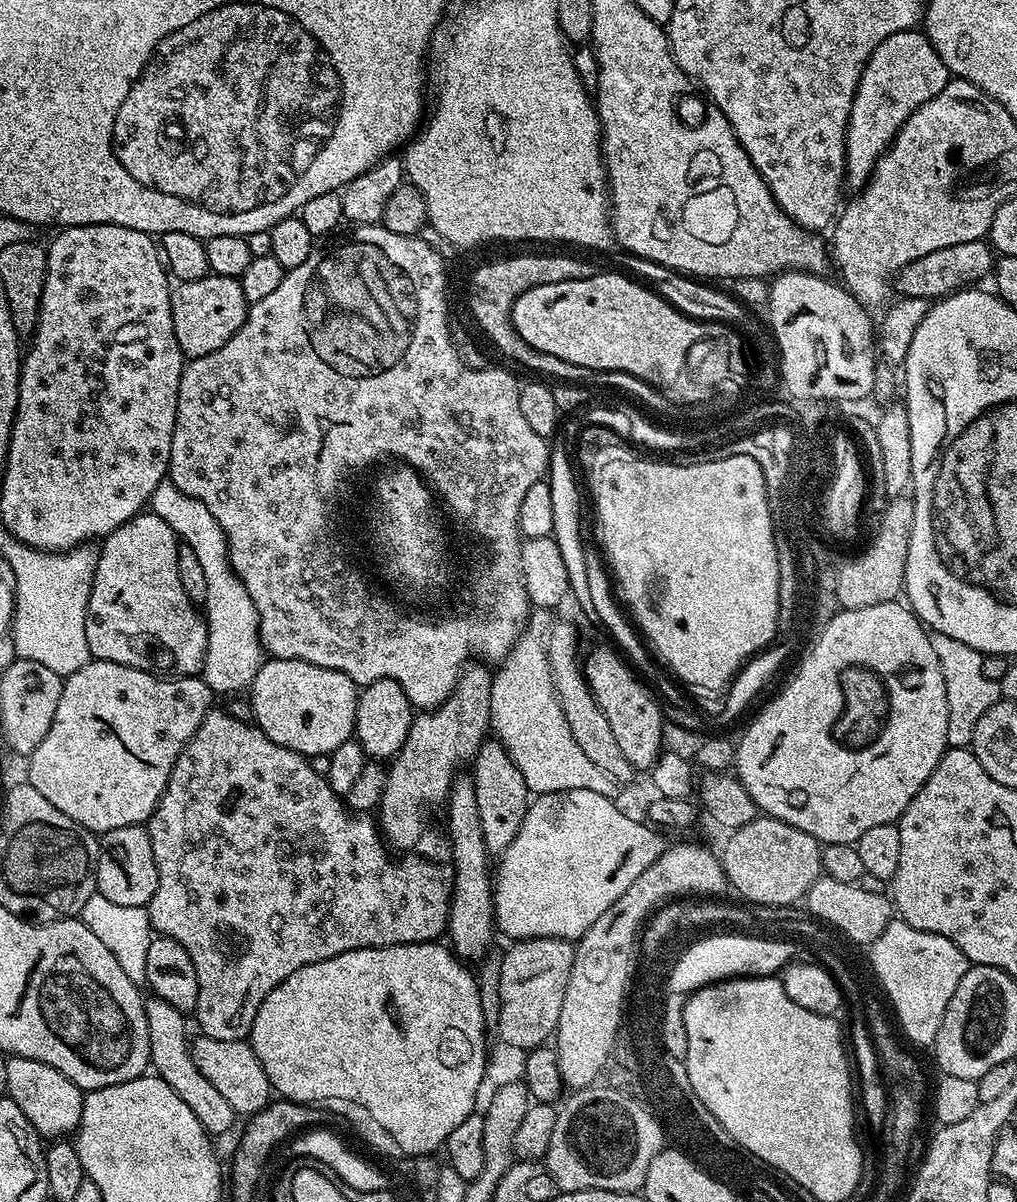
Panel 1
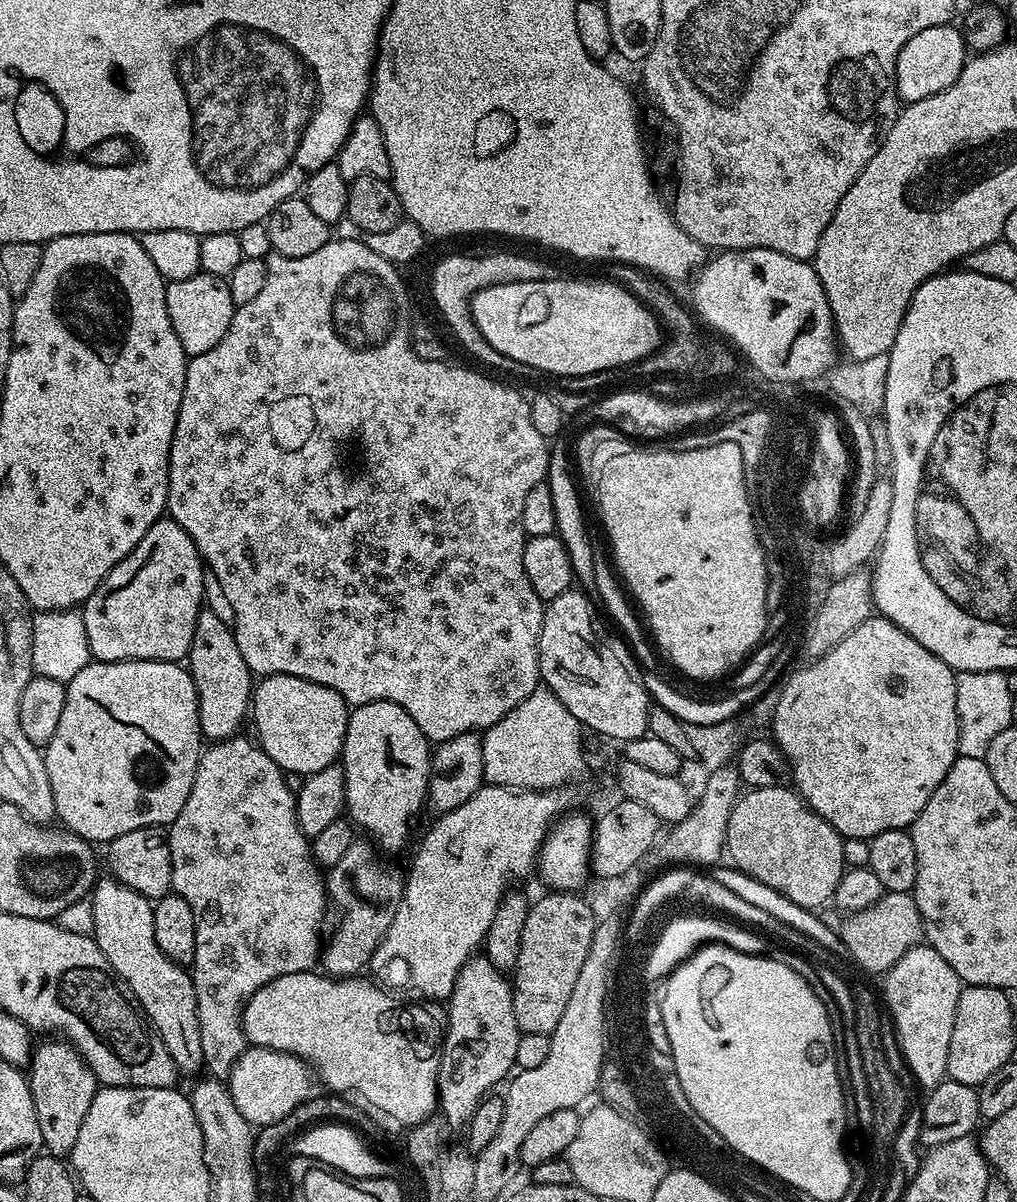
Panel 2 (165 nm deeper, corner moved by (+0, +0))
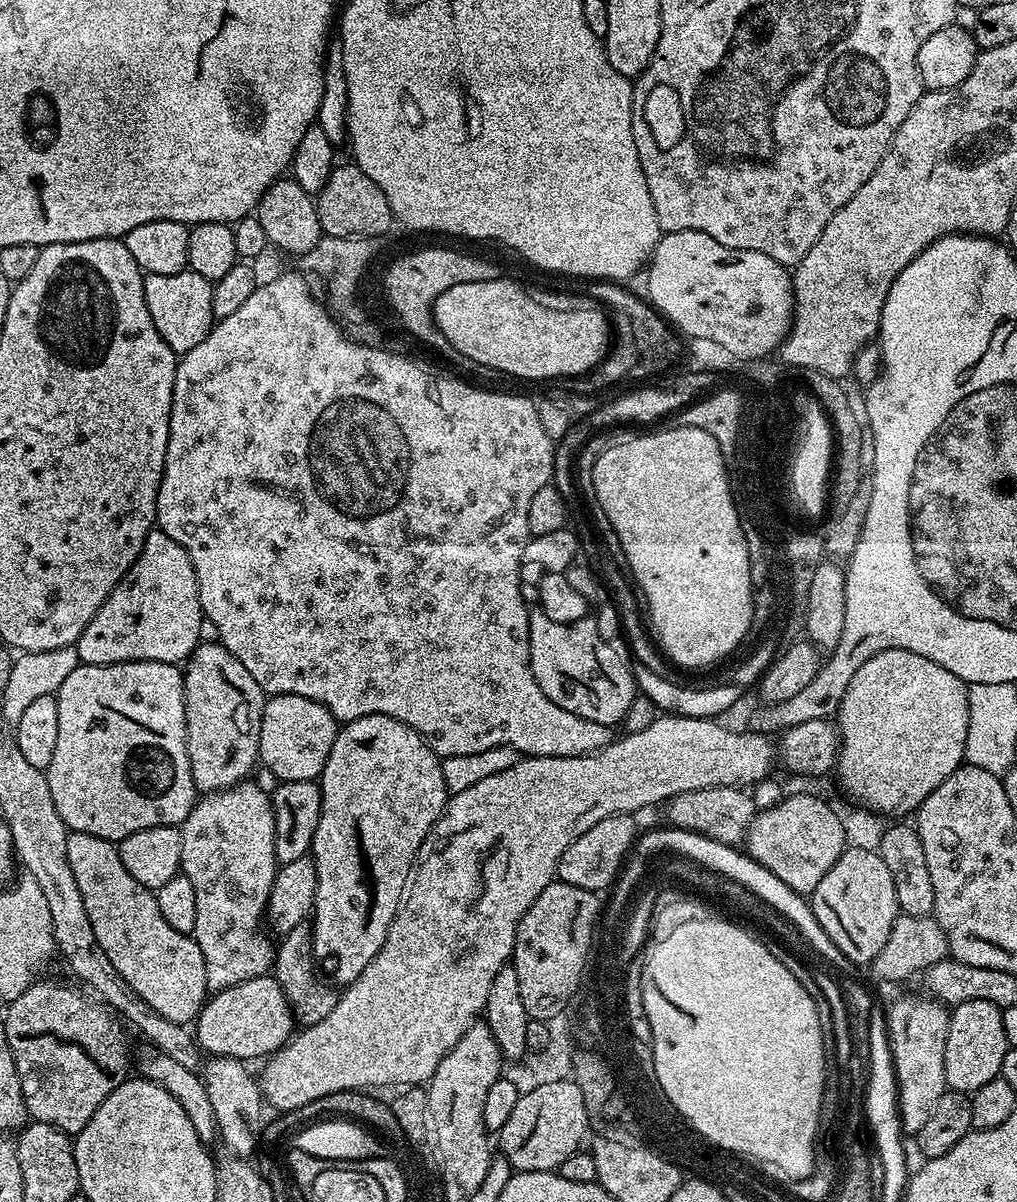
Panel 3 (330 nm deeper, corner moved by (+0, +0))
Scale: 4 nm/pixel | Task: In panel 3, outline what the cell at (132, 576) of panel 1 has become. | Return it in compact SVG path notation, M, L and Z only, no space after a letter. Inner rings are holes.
M149 532L138 558L121 578L120 584L102 602L98 614L90 618L86 630L76 639L76 659L81 664L127 664L129 660L153 660L163 664L179 665L187 661L201 643L200 631L206 628L202 602L198 598L198 578L190 562L190 554L164 532Z

